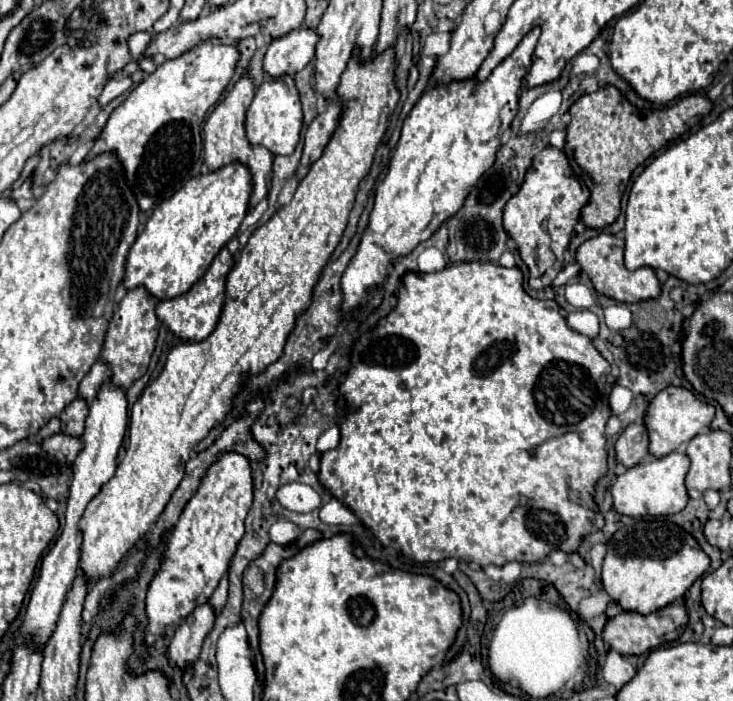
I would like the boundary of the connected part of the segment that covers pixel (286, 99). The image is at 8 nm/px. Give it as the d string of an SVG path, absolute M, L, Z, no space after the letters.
M290 75L280 79L266 79L246 113L246 137L252 145L266 147L272 155L292 155L296 143L300 139L302 129L302 107L298 99L298 91L294 87L294 79Z

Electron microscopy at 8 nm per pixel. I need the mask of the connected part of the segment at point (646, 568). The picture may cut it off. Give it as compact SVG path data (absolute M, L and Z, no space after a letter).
M644 517L618 529L608 541L608 553L602 565L602 587L622 609L648 615L684 597L692 583L708 573L708 569L710 557L688 531L662 517Z

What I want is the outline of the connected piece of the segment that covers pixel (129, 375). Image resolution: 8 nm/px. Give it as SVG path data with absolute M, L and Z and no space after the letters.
M138 287L126 293L126 297L118 303L118 309L114 311L108 323L100 359L110 367L112 377L116 377L116 385L120 385L120 389L124 391L132 387L138 379L142 379L148 371L158 339L158 317L154 309L156 309L156 299L152 299L142 287Z

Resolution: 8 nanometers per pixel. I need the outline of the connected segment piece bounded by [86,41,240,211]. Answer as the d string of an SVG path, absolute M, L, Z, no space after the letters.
M210 41L196 45L176 59L164 61L112 111L86 161L98 153L114 151L124 165L128 185L142 211L172 197L202 153L200 125L208 109L218 103L222 91L228 87L238 61L240 51L236 45Z

